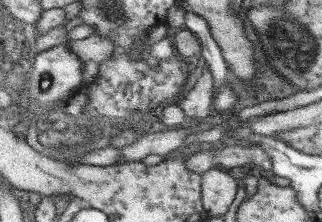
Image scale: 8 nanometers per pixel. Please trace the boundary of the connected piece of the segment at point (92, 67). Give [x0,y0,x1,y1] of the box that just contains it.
[67,34,117,87]

